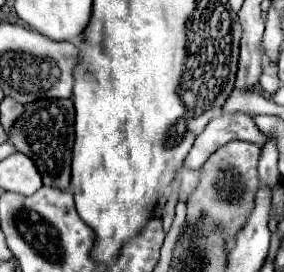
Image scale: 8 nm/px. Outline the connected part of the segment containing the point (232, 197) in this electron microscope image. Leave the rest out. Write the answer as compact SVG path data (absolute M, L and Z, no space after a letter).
M233 140L221 146L211 160L203 166L203 178L195 194L187 200L187 222L197 222L199 218L211 218L219 230L227 236L229 248L235 242L237 232L243 228L245 220L249 218L255 206L255 192L259 188L257 180L257 160L259 160L259 146L251 142Z

